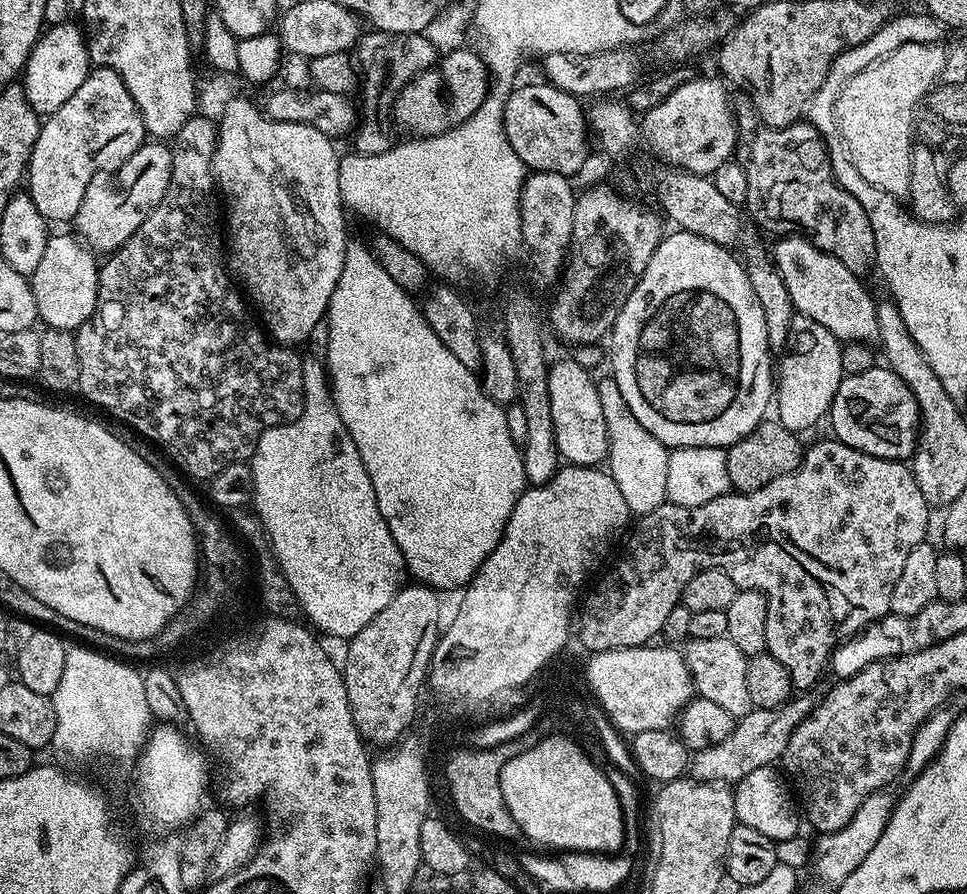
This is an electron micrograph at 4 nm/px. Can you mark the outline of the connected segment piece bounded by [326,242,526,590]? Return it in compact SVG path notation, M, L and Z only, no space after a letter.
M356 242L349 243L348 253L344 256L344 265L342 266L342 274L338 278L338 286L334 286L334 294L328 303L328 314L326 323L328 325L328 374L332 385L332 397L336 403L338 414L342 418L342 422L346 426L346 430L350 430L350 438L354 438L354 446L358 446L358 454L362 458L362 466L366 466L366 474L370 474L370 482L374 486L374 498L378 498L378 510L382 510L382 518L386 518L386 526L390 526L390 534L394 534L394 542L398 542L398 550L402 550L404 555L404 567L409 573L412 572L419 583L437 590L445 590L444 588L460 588L471 584L472 577L482 566L482 562L486 562L486 558L498 546L498 542L502 538L502 534L508 525L510 514L514 510L514 506L518 502L518 498L524 493L526 487L526 477L524 474L524 453L521 445L514 442L514 438L510 436L510 426L506 426L506 411L501 405L497 404L484 392L481 387L481 381L478 379L477 373L471 368L462 366L462 362L458 362L458 358L454 358L454 354L450 354L450 350L446 350L446 346L442 346L442 338L438 338L438 334L434 334L434 330L426 322L421 305L416 304L410 293L402 286L398 286L398 282L394 282L394 278L390 278L390 274L386 274L386 270L376 261L372 254L371 247L364 248Z

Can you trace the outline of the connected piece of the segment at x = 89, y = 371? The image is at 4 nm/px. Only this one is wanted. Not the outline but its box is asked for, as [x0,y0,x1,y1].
[74,114,304,482]

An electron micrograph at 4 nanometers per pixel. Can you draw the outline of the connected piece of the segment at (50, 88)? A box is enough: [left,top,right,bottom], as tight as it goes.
[22,21,92,116]

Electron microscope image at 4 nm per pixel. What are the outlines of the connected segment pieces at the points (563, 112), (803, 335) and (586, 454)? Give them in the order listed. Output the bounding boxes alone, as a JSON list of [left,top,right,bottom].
[[504,82,590,178],[774,315,845,434],[548,360,608,466]]

